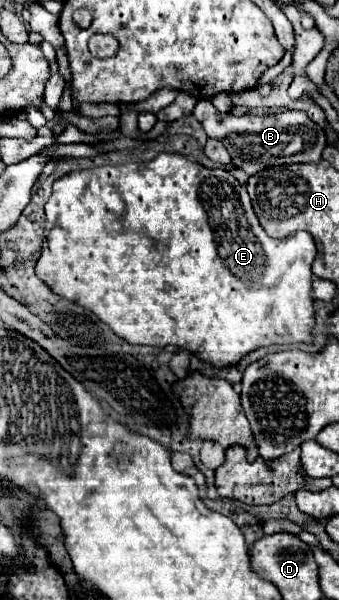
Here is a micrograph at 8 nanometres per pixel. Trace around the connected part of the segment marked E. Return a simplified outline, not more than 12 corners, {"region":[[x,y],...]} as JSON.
{"region":[[181,153],[53,183],[37,275],[217,367],[311,341],[307,231]]}

